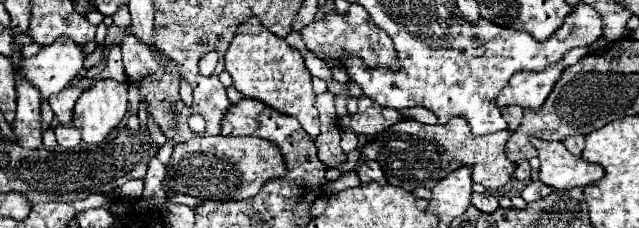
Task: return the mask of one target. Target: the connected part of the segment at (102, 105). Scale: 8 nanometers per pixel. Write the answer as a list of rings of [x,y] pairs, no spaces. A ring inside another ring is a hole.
[[[100,80],[92,88],[88,88],[74,106],[74,124],[82,132],[84,142],[102,142],[124,118],[128,110],[128,98],[126,98],[126,84],[120,84],[116,80]]]

